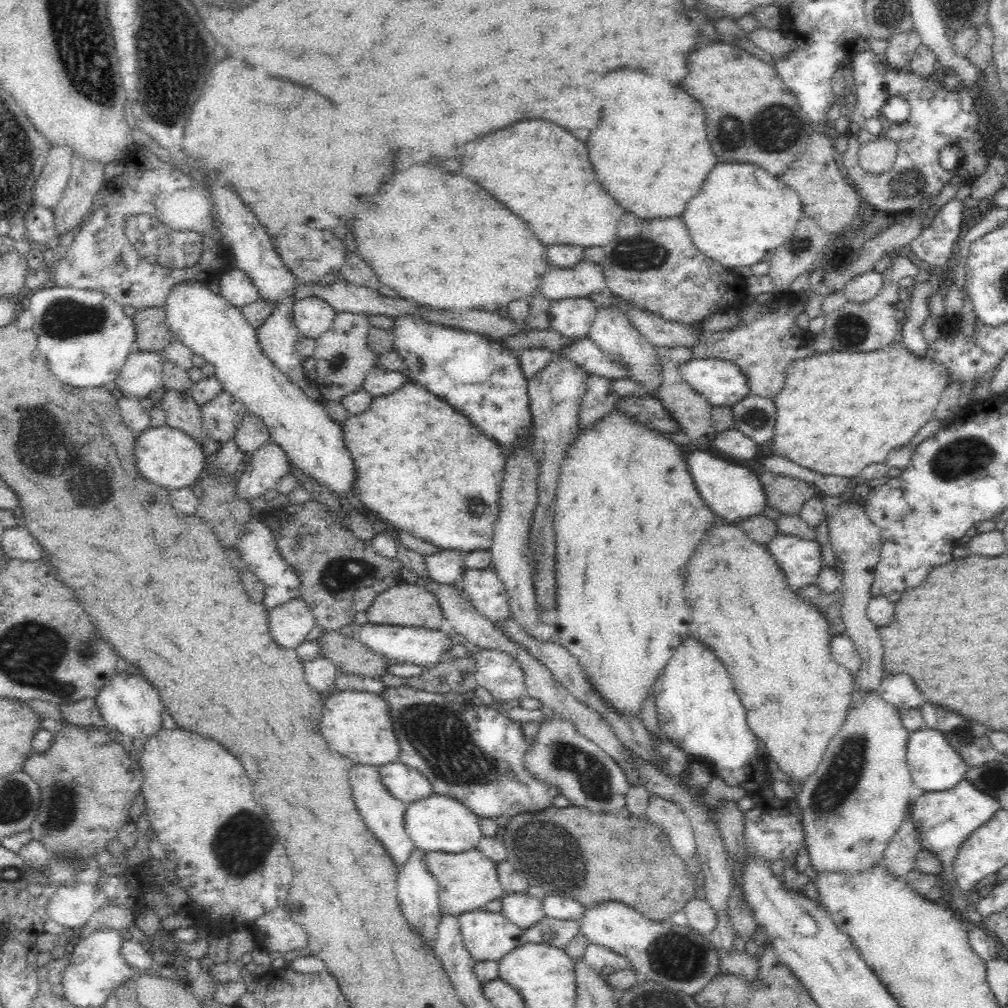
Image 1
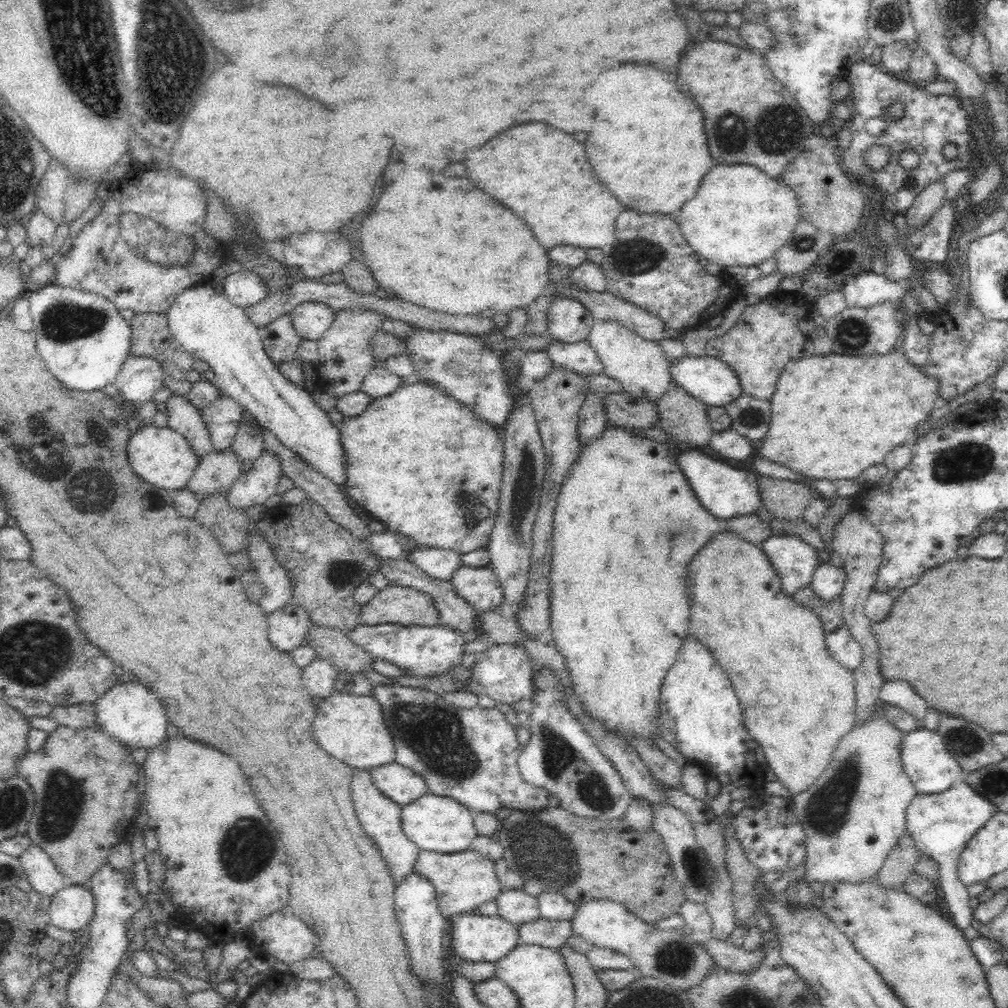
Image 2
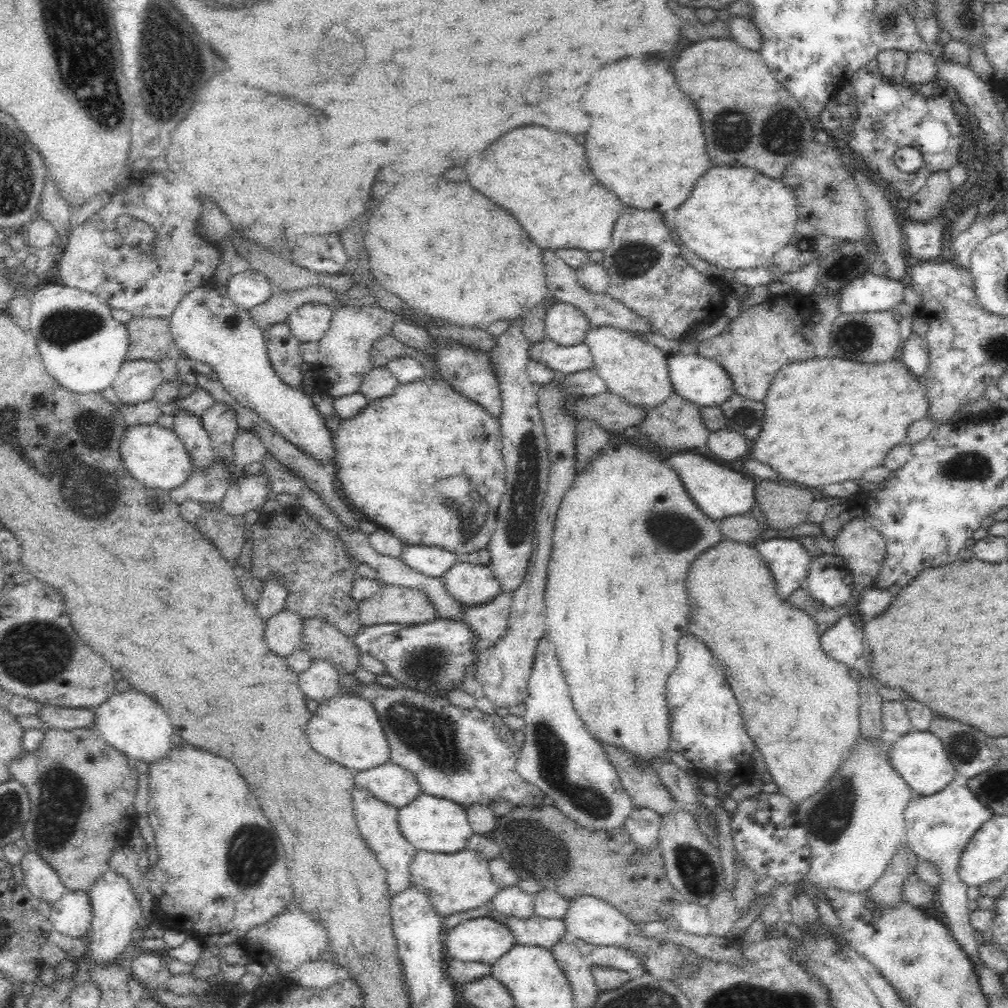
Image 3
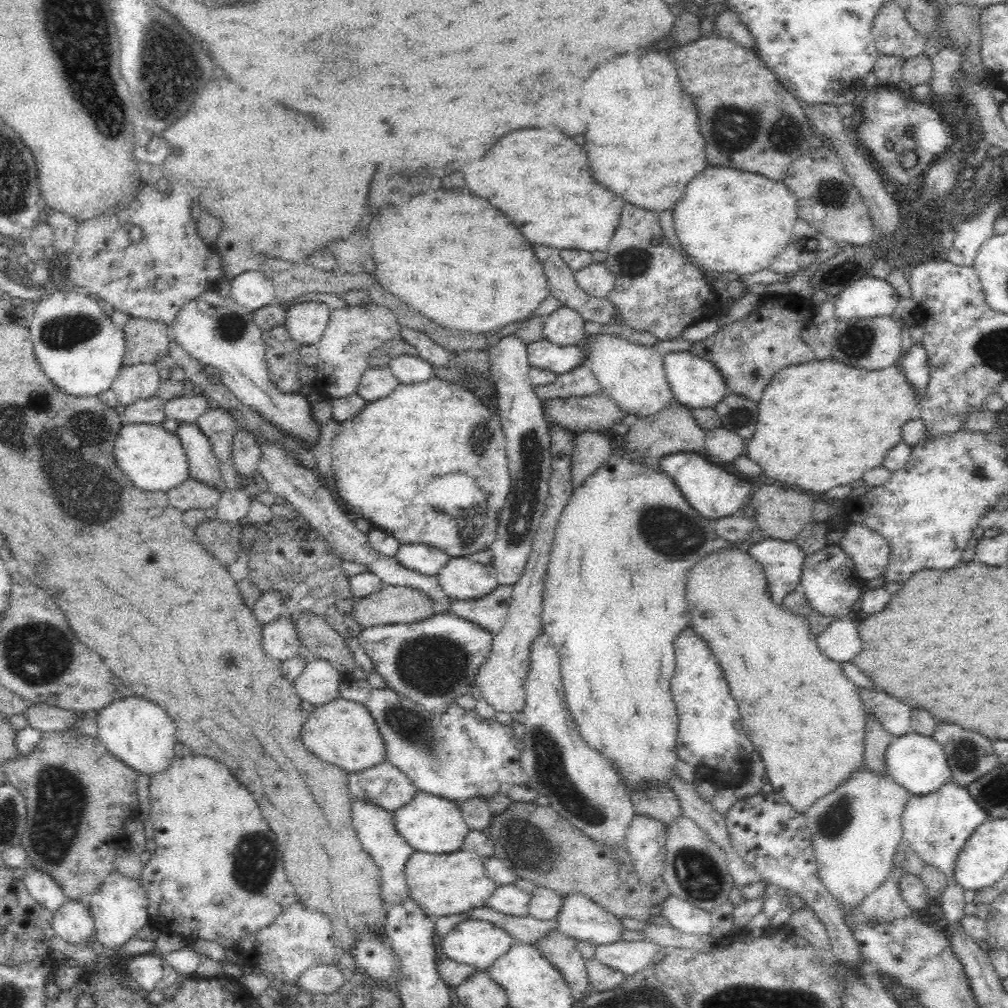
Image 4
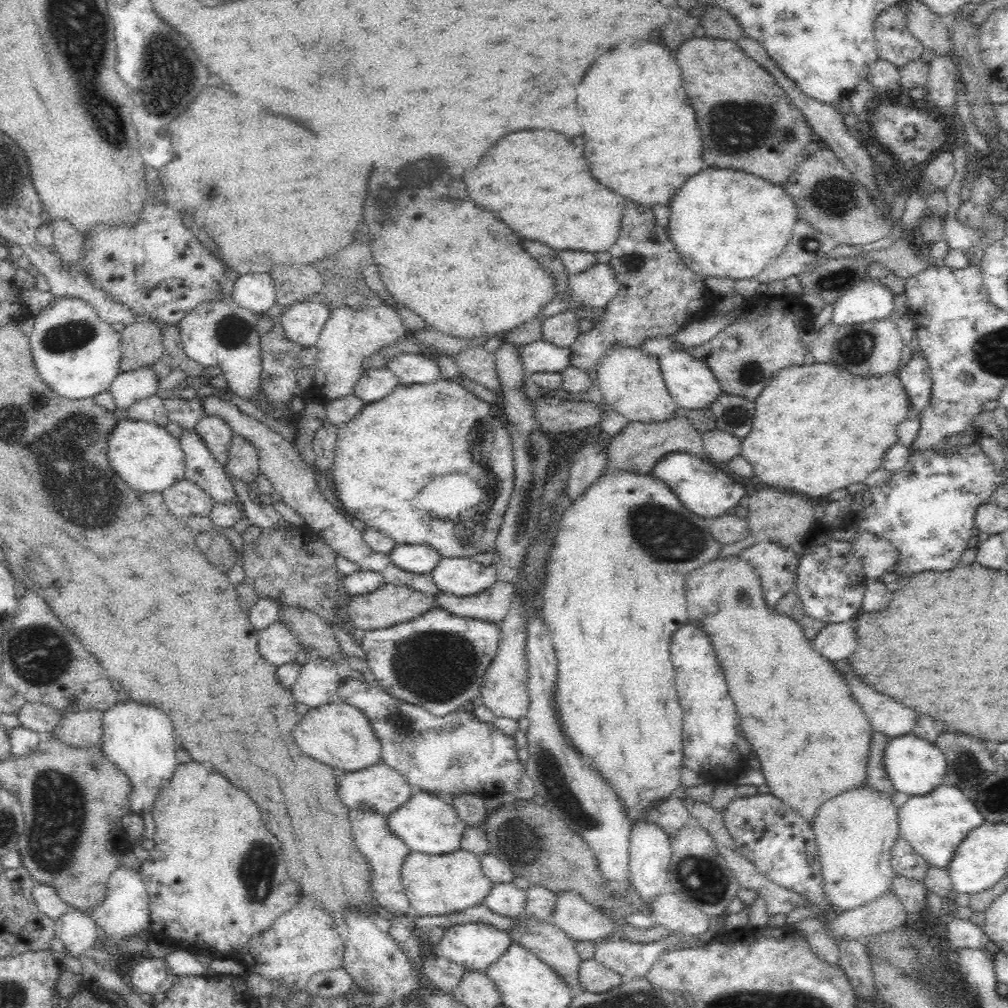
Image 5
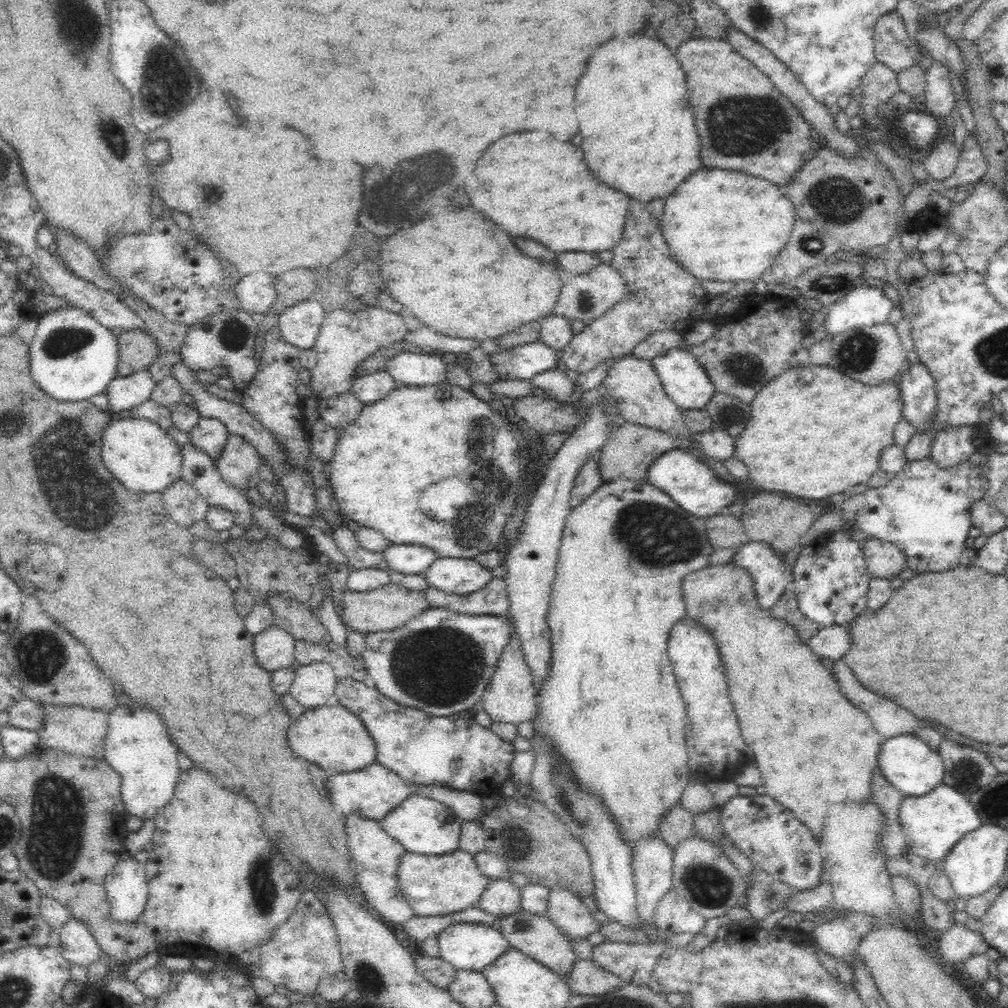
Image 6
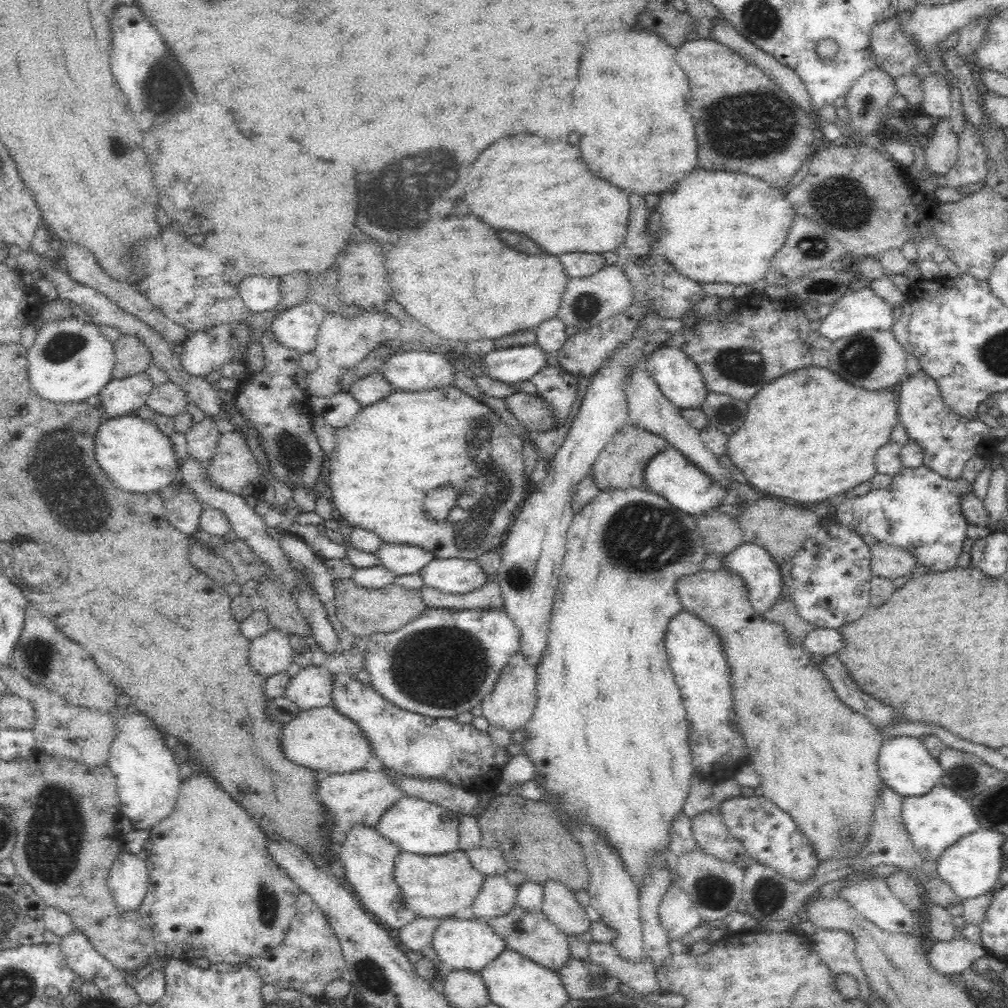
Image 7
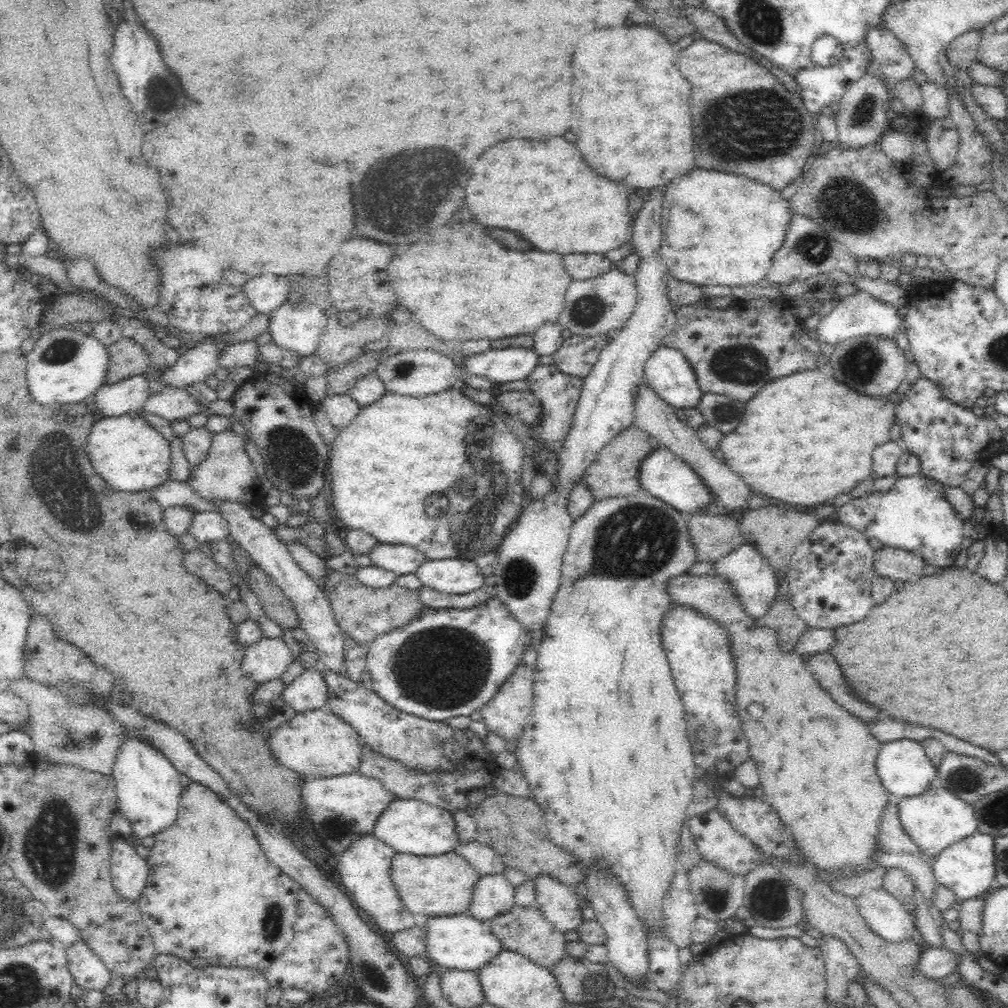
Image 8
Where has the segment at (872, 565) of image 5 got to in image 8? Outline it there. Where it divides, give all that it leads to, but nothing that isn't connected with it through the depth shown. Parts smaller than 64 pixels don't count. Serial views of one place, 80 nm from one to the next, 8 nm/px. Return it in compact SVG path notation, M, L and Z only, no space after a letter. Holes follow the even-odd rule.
M886 546L876 548L874 570L878 576L910 582L924 575L925 565L920 555Z

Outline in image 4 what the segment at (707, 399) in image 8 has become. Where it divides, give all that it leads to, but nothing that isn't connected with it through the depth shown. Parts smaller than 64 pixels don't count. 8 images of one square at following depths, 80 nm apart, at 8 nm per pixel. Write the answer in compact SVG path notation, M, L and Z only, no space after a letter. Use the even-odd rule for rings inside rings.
M729 393L715 404L714 409L720 416L722 427L750 439L755 431L758 418L758 405L743 396Z

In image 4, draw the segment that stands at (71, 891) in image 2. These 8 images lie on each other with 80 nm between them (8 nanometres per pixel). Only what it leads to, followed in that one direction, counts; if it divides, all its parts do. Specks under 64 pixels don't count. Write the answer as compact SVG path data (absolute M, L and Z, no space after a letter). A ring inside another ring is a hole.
M67 900L53 914L51 925L55 935L68 944L93 941L95 922L87 901Z

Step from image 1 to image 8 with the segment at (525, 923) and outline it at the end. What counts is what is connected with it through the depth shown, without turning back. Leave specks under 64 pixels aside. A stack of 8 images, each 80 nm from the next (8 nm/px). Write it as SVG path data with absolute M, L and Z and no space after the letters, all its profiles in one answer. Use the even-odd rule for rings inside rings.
M503 873L480 875L472 888L472 900L467 906L469 915L490 922L515 905L514 888Z

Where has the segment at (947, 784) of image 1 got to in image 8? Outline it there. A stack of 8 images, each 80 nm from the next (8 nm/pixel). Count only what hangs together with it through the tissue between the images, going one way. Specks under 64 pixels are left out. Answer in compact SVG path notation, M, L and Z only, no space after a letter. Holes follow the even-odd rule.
M894 740L882 744L875 760L881 784L894 799L918 796L935 785L937 769L926 756L922 746L914 740Z

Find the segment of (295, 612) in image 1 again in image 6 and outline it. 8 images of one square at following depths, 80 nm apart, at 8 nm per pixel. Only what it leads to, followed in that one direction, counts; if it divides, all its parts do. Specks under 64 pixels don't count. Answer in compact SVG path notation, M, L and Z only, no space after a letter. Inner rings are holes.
M270 625L264 632L254 638L254 658L258 666L266 671L277 671L279 668L292 666L295 638L284 629Z

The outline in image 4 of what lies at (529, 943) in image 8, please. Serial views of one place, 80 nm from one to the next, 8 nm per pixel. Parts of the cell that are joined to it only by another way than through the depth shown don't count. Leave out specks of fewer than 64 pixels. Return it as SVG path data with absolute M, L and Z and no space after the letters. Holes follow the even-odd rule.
M554 928L532 945L560 972L575 1000L580 1000L592 991L586 977L587 960L580 955L576 944L575 939Z

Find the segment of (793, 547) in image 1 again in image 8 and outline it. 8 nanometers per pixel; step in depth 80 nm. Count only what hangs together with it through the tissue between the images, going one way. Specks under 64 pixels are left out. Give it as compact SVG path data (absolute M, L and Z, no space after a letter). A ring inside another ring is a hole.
M743 542L726 556L714 561L712 565L711 573L724 579L726 583L730 583L734 595L738 597L738 601L748 617L757 619L770 610L778 590L778 581L774 577L770 563L760 555L760 551Z

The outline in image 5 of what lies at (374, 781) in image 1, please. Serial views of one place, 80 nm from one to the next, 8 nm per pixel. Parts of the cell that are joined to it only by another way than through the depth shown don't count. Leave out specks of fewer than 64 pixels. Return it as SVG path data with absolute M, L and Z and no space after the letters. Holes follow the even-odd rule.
M352 809L348 811L348 819L352 824L352 836L354 844L360 850L360 854L366 856L366 861L370 863L370 887L372 887L372 897L376 904L390 911L393 916L411 916L412 908L404 885L400 879L400 868L406 856L411 852L402 840L399 840L394 833L390 832L386 824L387 815L380 815L370 811L370 809Z

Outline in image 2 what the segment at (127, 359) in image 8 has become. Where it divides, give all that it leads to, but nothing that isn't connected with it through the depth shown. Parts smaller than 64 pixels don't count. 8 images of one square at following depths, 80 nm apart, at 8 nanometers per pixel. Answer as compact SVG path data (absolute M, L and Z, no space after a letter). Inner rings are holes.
M167 313L135 314L130 323L130 350L128 355L162 358L168 356L174 344L169 331Z

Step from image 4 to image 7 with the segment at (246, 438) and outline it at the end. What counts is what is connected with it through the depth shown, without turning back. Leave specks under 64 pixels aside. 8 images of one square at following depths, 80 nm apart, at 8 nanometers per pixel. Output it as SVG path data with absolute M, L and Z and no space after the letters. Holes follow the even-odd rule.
M225 427L220 436L218 436L214 454L206 464L206 481L210 485L244 498L252 495L256 496L261 490L260 471L258 471L256 459L254 459L248 444L238 431Z

